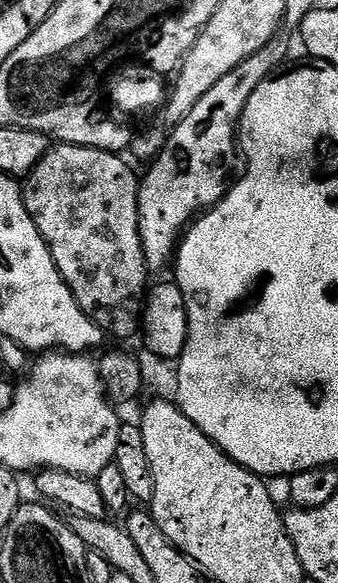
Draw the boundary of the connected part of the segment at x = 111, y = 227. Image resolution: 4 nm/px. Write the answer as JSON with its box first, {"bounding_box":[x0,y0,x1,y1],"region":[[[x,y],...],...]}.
{"bounding_box":[21,143,149,338],"region":[[[61,143],[48,150],[46,156],[38,162],[21,185],[25,207],[37,227],[37,231],[43,236],[49,247],[49,251],[53,255],[53,263],[57,267],[57,271],[61,271],[61,279],[65,279],[69,291],[73,291],[73,299],[77,299],[81,311],[85,311],[85,315],[89,315],[89,319],[93,323],[97,323],[97,327],[102,329],[108,338],[131,337],[134,333],[136,336],[140,332],[143,324],[143,306],[149,292],[149,280],[147,281],[149,270],[141,247],[141,235],[139,234],[140,178],[137,173],[135,177],[134,171],[122,161],[123,159],[120,154],[101,151],[99,148],[85,148],[80,145],[64,145]]]}

